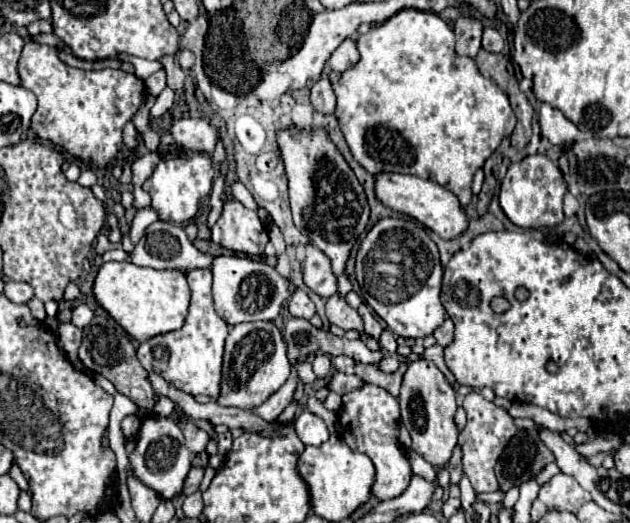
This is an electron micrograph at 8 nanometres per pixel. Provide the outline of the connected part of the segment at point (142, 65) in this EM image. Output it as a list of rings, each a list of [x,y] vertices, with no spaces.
[[[123,52],[117,54],[117,58],[119,58],[121,62],[130,62],[133,64],[137,72],[135,75],[143,80],[162,68],[159,61],[148,61],[138,57],[127,56],[127,54],[123,54]]]

